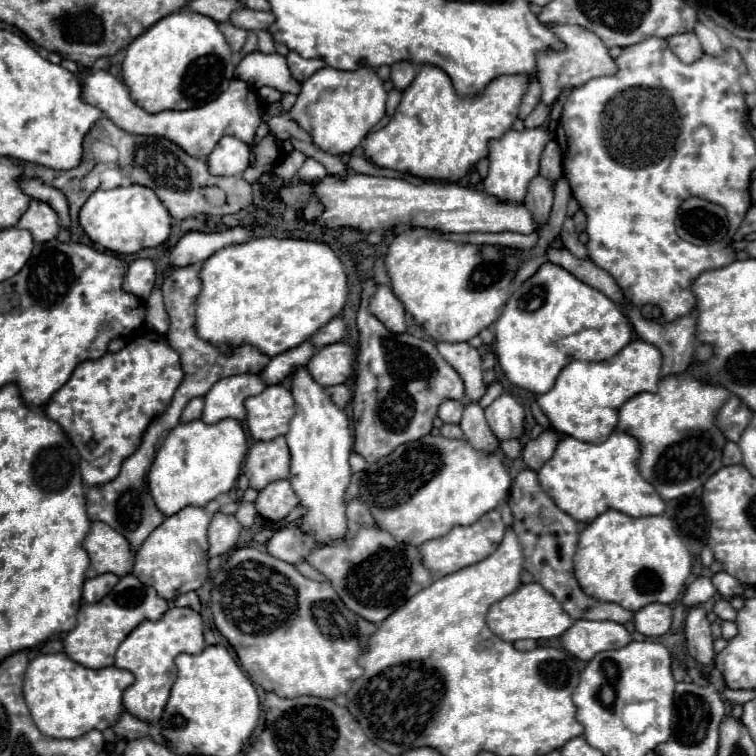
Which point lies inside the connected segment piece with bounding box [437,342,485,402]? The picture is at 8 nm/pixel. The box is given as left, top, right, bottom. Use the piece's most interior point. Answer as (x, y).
(465, 359)

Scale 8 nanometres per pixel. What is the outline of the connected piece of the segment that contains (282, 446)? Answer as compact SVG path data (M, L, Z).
M285 436L253 444L247 454L243 474L249 478L249 486L255 490L263 490L275 480L289 478L289 452Z

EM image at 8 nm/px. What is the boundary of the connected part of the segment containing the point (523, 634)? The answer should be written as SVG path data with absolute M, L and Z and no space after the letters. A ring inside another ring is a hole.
M537 582L523 584L517 592L493 604L487 614L487 626L505 642L515 642L521 638L531 638L531 640L559 638L569 626L573 626L573 622L575 620L569 618L569 614L565 614L561 604L549 592L545 592L543 586Z

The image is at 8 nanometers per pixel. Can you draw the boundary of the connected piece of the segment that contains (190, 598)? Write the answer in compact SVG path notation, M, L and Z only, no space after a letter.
M195 592L179 594L179 596L173 600L173 604L175 604L175 606L193 606L195 610L199 610L199 608L201 608L201 602L199 602L199 598L197 598L197 594L195 594Z

